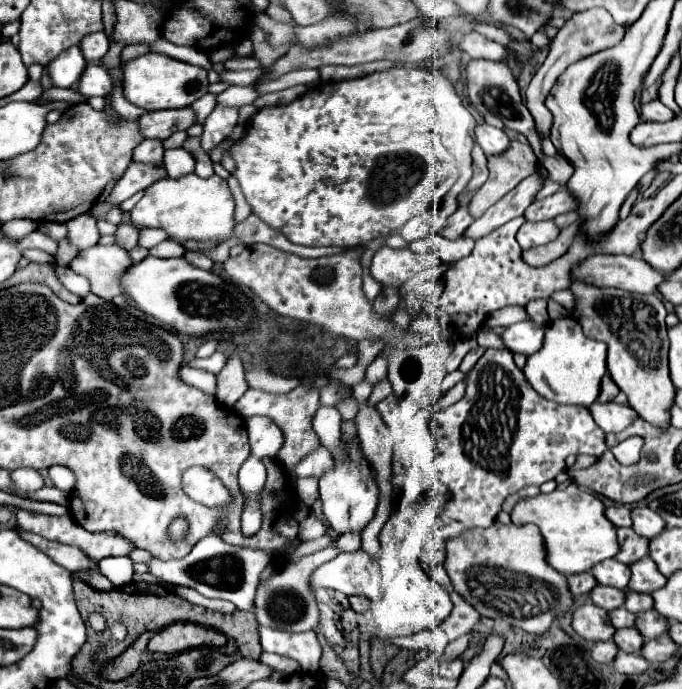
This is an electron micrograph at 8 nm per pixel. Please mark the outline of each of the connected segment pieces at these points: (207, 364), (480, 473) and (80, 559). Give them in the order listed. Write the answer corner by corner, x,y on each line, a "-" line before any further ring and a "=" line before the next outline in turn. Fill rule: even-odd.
214,353
214,355
210,355
210,357
206,357
206,359
192,359
190,361
190,365
192,367
200,367
200,369
206,369
206,371
210,371
210,373
220,373
222,371
222,367
226,365
227,358
224,353
=
486,349
486,353
478,359
478,363
466,375
466,395
454,405
450,405
448,409
436,413
430,421
430,427
436,439
438,475
440,475
442,485
446,485
452,495
452,499
440,507
440,515
438,515
440,523
436,523
438,531
434,535
434,543
428,553
430,557
426,561
432,567
430,577
450,591
452,603
454,603
452,613
434,631
434,647
444,649
456,637
470,633
478,625
478,619
480,619
478,611
472,605
468,605
450,585
450,579
444,571
444,541
460,535
468,527
490,527
496,521
496,515
500,513
500,507
502,507
500,503
508,495
520,491
522,487
528,487
528,485
540,487
542,483
554,479
560,471
564,471
564,459
568,455
592,455
598,459
608,449
608,445
604,441
606,433
596,425
588,407
560,405
560,403
548,401
542,395
538,395
532,389
532,385
528,385
524,373
516,367
514,357
508,349
-
458,605
468,605
470,611
460,611
=
16,527
16,533
20,533
20,537
24,541
30,541
34,547
38,547
40,551
44,551
50,559
54,559
58,565
62,565
64,569
68,571
78,571
78,569
92,569
96,563
90,561
80,549
76,547
70,547
70,545
62,545
62,543
56,543
56,541
48,541
40,535
34,535
34,533
28,533
28,531
22,531

